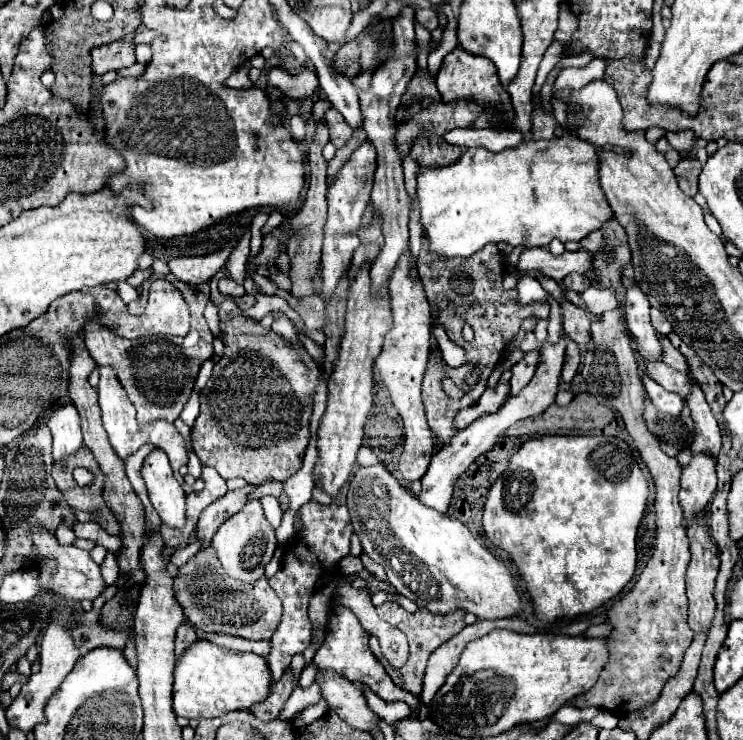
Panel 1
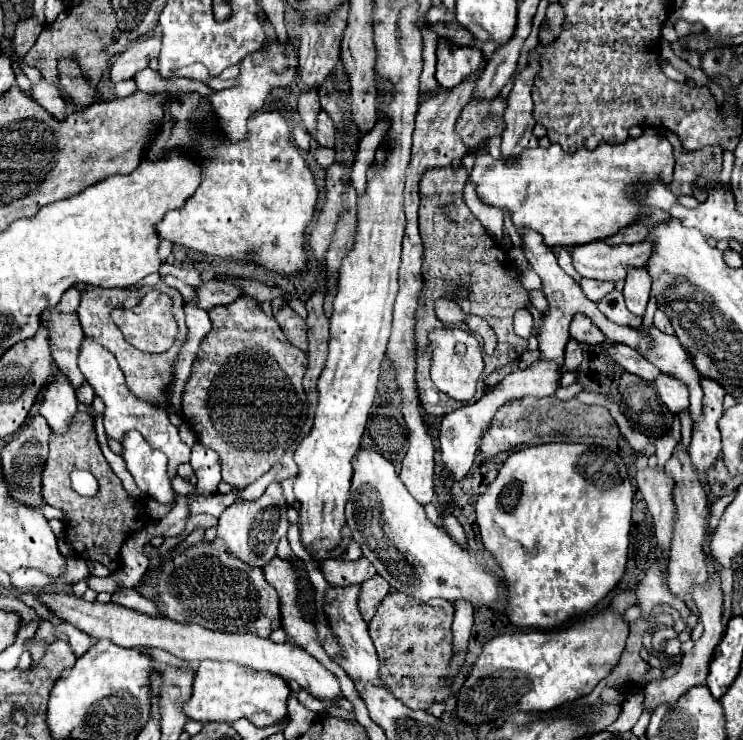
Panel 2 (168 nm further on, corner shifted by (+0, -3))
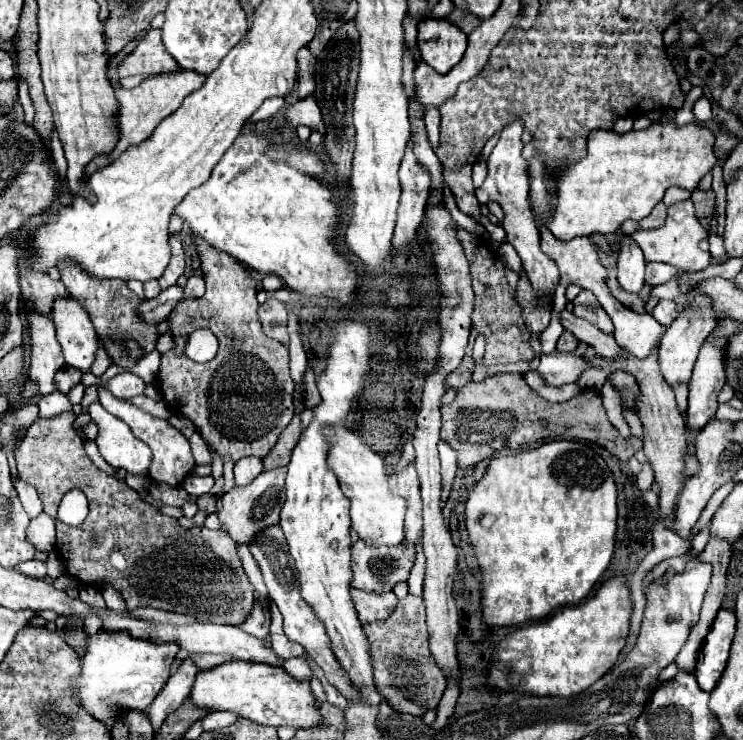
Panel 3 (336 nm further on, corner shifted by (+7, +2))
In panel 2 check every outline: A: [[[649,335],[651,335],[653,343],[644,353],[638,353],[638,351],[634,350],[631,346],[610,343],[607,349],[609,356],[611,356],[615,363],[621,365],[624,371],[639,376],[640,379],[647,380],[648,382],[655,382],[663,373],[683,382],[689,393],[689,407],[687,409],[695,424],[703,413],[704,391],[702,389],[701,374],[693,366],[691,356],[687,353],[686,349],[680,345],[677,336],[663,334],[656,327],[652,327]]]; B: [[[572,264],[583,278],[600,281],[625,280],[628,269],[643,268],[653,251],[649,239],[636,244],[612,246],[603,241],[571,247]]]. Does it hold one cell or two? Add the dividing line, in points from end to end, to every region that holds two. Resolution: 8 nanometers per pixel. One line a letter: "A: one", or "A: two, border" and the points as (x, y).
A: two, border (643, 353), (649, 361), (663, 372)
B: one

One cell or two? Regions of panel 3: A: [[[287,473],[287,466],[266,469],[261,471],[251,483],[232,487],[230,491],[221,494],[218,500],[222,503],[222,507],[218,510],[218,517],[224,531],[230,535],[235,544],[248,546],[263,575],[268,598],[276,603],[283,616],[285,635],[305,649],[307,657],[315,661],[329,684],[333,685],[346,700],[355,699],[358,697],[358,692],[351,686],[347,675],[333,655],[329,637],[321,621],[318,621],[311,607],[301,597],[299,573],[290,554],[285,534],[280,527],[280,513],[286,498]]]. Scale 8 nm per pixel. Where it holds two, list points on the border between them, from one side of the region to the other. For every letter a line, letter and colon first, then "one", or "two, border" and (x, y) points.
A: two, border (279, 524), (275, 523), (266, 526), (248, 546)

